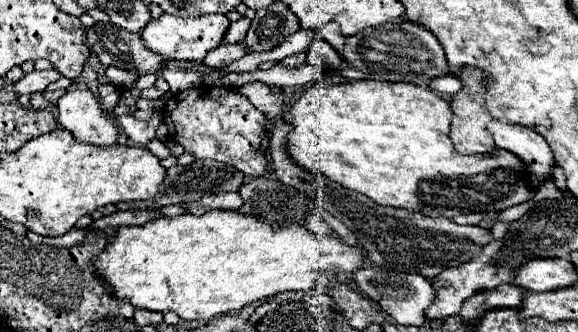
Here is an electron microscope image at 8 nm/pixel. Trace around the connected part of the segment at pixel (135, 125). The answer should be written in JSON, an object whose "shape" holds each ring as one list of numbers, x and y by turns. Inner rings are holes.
{"shape":[[154,113,148,121,138,121,134,115,116,115,116,121,120,129,138,145,146,145,150,139,154,139,156,127,162,123,162,115]]}

